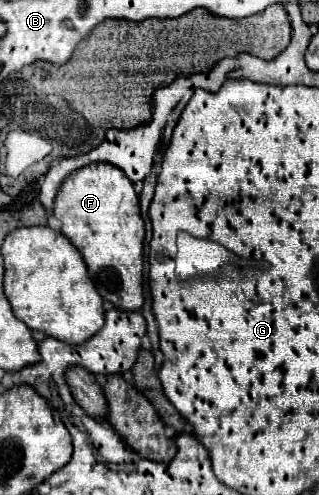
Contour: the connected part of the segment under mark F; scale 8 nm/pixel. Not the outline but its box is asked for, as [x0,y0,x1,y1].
[55,164,145,310]

